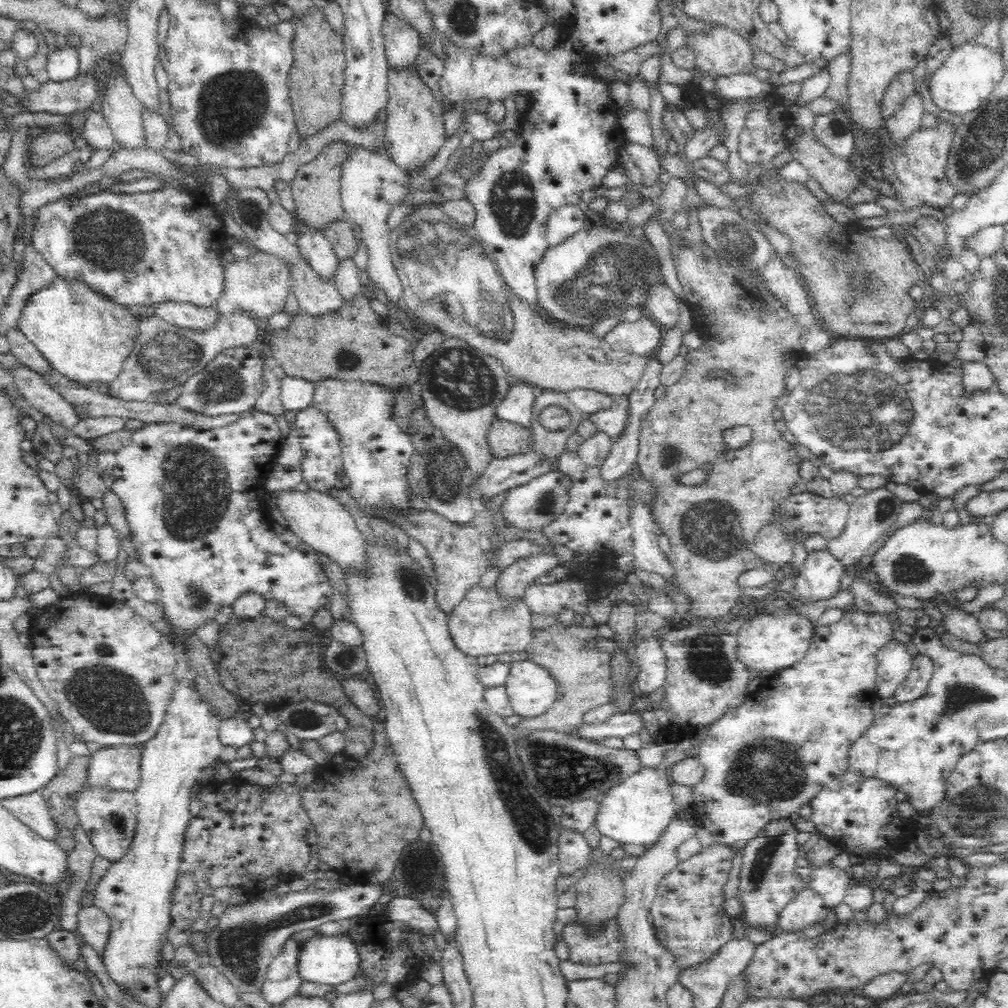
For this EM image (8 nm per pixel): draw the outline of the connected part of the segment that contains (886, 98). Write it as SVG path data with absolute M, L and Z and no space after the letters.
M912 71L900 72L884 91L882 100L878 104L880 115L885 119L892 116L903 104L903 101L912 94L915 94L915 79Z

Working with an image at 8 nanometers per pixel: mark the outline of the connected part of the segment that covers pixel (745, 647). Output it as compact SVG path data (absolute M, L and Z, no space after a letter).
M792 609L748 617L736 634L736 660L746 670L756 670L762 676L773 675L806 656L813 634L810 619Z

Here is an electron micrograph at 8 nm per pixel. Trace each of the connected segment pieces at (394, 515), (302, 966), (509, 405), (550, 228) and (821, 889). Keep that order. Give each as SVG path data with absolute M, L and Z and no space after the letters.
M372 504L372 512L380 518L402 528L406 531L409 538L414 538L421 543L427 550L428 556L433 562L436 580L436 604L443 608L444 612L449 613L460 600L464 598L464 592L472 588L474 584L479 584L481 573L484 571L484 538L480 538L478 530L473 523L453 523L448 522L433 510L416 510L413 507L401 508L395 504Z
M318 934L306 940L299 954L298 968L304 981L338 986L354 978L360 971L360 957L358 946L348 934L340 936L324 936Z
M511 379L510 390L508 396L502 400L502 404L496 409L495 416L522 425L522 427L530 431L530 442L526 446L528 450L538 450L533 438L532 428L532 409L534 409L535 395L532 388L526 388L524 383L516 383L517 380Z
M566 204L552 210L546 224L546 246L552 247L564 242L590 223L589 213L584 213L577 205Z
M831 863L820 864L809 873L809 888L820 895L829 908L842 903L850 888L848 874Z

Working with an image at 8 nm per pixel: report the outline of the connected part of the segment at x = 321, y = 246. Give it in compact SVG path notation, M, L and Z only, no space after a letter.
M304 227L294 241L299 246L299 252L305 262L325 282L334 284L334 276L339 268L339 258L333 252L332 245L326 241L323 232L308 231Z

